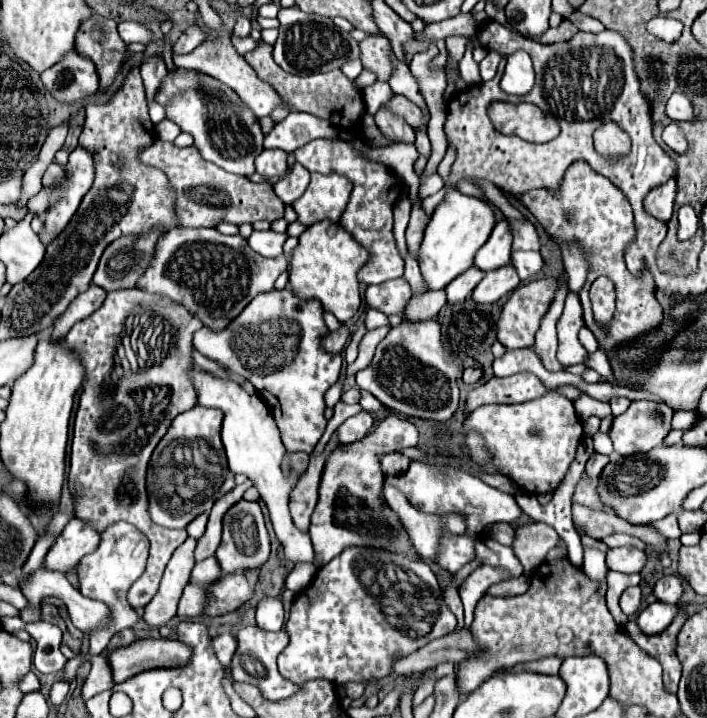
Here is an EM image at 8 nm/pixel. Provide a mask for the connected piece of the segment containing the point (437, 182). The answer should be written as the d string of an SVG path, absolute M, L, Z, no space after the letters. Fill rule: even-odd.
M437 172L431 174L431 176L427 176L427 178L423 178L421 186L419 186L419 190L421 190L423 196L431 196L431 194L439 192L441 188L443 188L443 180L441 180L441 176Z

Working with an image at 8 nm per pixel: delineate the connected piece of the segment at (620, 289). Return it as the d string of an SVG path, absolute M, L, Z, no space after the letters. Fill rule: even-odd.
M587 252L589 256L589 276L587 276L587 284L585 288L579 292L579 300L581 300L581 306L583 306L583 318L585 318L585 326L595 334L595 338L599 340L599 346L609 352L613 346L625 342L625 340L633 340L633 338L639 338L641 334L647 334L651 330L655 330L661 320L663 320L663 310L661 310L661 304L657 302L655 298L655 292L653 292L653 278L649 272L643 274L643 278L635 278L629 274L629 270L626 264L617 266L617 260L613 260L611 256L603 256L603 252L593 252L592 256ZM599 276L607 276L613 280L615 284L615 292L617 292L617 308L615 308L615 318L611 320L611 328L609 332L605 328L601 328L593 316L593 308L591 308L591 300L589 300L589 288L591 284L599 278Z

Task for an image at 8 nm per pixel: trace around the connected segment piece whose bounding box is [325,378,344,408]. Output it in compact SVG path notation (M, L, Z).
M343 378L338 380L325 394L325 403L327 407L334 408L342 395Z

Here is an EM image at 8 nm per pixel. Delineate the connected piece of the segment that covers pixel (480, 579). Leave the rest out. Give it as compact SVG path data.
M481 567L465 580L465 586L459 588L463 606L465 606L465 628L467 630L473 624L473 608L479 602L479 598L483 598L487 594L487 588L492 584L506 581L510 578L509 573L503 568Z

